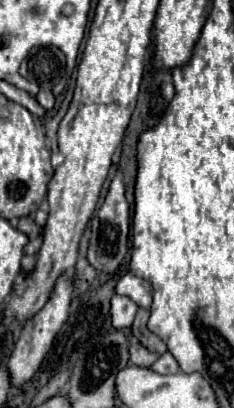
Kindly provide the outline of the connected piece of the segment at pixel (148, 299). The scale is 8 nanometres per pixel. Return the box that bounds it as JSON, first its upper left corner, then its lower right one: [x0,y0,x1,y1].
[116,272,152,308]

